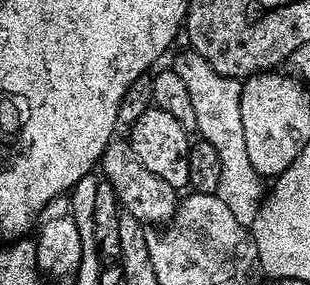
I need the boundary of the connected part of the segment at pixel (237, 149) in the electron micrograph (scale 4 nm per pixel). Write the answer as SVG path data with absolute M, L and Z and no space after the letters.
M194 49L180 52L172 63L172 70L181 77L192 100L197 134L216 145L216 153L220 153L220 185L217 194L227 201L246 199L245 218L252 221L264 198L264 187L262 191L263 180L252 161L248 161L242 113L242 83L214 66L207 67L202 55Z

